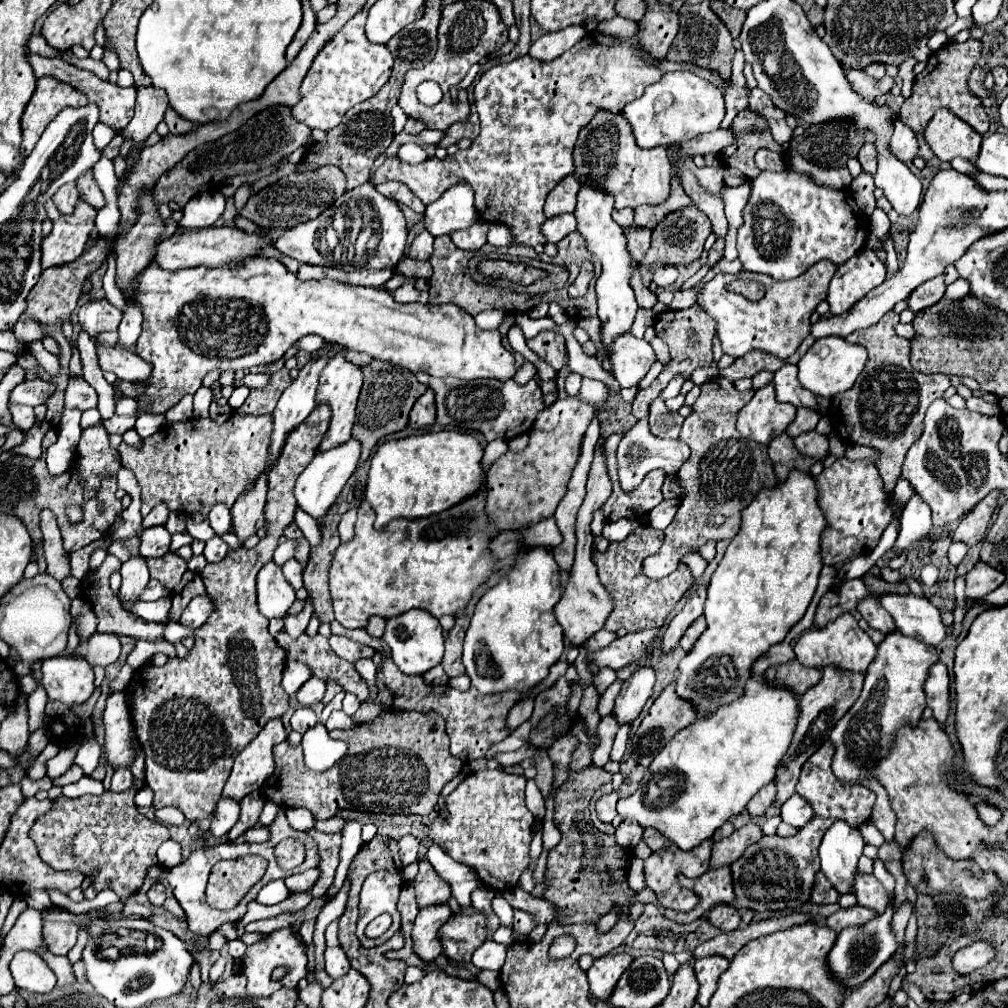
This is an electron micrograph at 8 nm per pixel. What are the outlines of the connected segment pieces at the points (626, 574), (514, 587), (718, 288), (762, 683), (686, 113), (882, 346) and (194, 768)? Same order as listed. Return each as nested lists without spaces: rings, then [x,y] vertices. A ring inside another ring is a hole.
[[[640,525],[632,535],[628,535],[620,543],[610,543],[606,553],[596,553],[592,559],[598,567],[598,577],[600,583],[606,587],[614,601],[614,609],[610,617],[606,619],[606,629],[608,631],[620,631],[626,629],[628,633],[650,629],[650,627],[660,627],[664,625],[664,619],[668,613],[674,609],[674,605],[684,597],[684,593],[692,587],[694,579],[688,565],[680,561],[678,569],[670,573],[664,579],[652,581],[644,575],[642,571],[642,561],[654,553],[660,551],[660,545],[664,541],[664,533],[650,527],[650,525]]]
[[[534,547],[528,555],[518,559],[510,575],[480,597],[466,631],[462,655],[472,687],[482,695],[504,691],[528,695],[548,677],[550,667],[564,653],[564,631],[552,613],[560,595],[560,569],[552,551]]]
[[[824,259],[812,265],[800,277],[788,279],[788,281],[776,281],[770,275],[760,275],[760,273],[750,273],[750,271],[742,271],[740,275],[716,275],[700,291],[698,303],[716,319],[718,339],[726,355],[742,357],[752,349],[764,349],[780,359],[786,359],[798,349],[804,337],[810,335],[810,315],[816,311],[816,305],[826,299],[828,285],[836,269],[838,267],[832,261]],[[740,277],[762,283],[766,287],[766,295],[760,301],[748,301],[742,295],[730,293],[726,285],[732,279],[740,279]]]
[[[752,675],[738,699],[718,707],[714,713],[698,717],[692,725],[674,735],[674,739],[654,757],[648,767],[652,773],[640,781],[638,791],[618,801],[620,817],[636,819],[642,827],[656,827],[684,851],[700,845],[704,839],[712,837],[724,821],[742,813],[758,789],[774,781],[778,765],[788,753],[798,725],[798,701],[800,699],[792,689],[768,683],[764,677],[756,679]]]
[[[672,71],[662,75],[658,83],[648,85],[640,99],[628,103],[624,107],[624,115],[634,129],[636,143],[650,149],[658,145],[690,141],[702,133],[716,131],[726,115],[726,107],[724,95],[714,83],[690,71]]]
[[[888,311],[876,325],[858,329],[846,339],[850,343],[864,345],[868,349],[868,363],[860,373],[856,387],[836,395],[832,399],[832,423],[840,437],[848,443],[870,445],[880,449],[882,459],[876,463],[880,477],[884,479],[888,501],[896,511],[898,505],[892,497],[896,479],[900,477],[900,467],[906,455],[906,449],[918,441],[924,429],[924,413],[928,405],[944,395],[950,387],[948,375],[922,375],[910,365],[910,339],[900,337],[894,327],[900,323],[894,311]]]
[[[322,403],[304,419],[304,423],[290,431],[290,437],[286,437],[280,457],[268,473],[268,537],[260,539],[260,543],[252,549],[242,547],[238,551],[230,551],[220,563],[206,565],[206,569],[200,573],[206,585],[206,593],[212,593],[216,601],[216,611],[208,617],[204,627],[196,631],[196,643],[190,649],[190,655],[186,659],[168,659],[168,663],[162,667],[146,663],[136,673],[136,679],[128,685],[128,703],[134,717],[134,733],[146,755],[146,785],[154,791],[154,809],[172,805],[178,807],[192,823],[206,819],[214,811],[214,805],[222,795],[234,757],[260,733],[260,729],[270,719],[282,717],[288,711],[288,695],[280,687],[282,671],[286,665],[286,651],[270,635],[268,619],[262,617],[256,605],[256,575],[258,569],[262,569],[262,565],[272,559],[272,553],[278,547],[278,537],[294,519],[294,481],[298,479],[298,473],[302,473],[302,469],[306,469],[306,465],[312,461],[314,449],[320,445],[330,425],[330,417],[330,407]]]

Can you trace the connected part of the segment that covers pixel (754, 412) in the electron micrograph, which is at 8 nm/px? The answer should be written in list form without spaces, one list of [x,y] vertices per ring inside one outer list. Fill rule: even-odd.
[[[768,383],[758,389],[750,403],[746,403],[738,413],[738,431],[742,437],[768,445],[774,433],[782,433],[786,423],[796,415],[796,407],[790,403],[776,401],[774,385]]]

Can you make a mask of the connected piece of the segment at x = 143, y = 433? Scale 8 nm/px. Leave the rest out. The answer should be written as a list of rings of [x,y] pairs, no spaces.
[[[144,413],[137,417],[135,429],[140,438],[144,439],[162,429],[162,426],[166,427],[166,425],[168,423],[165,414]]]

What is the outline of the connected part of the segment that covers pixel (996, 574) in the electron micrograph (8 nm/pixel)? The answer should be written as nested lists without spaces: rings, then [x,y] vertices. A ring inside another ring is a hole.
[[[978,561],[966,575],[966,597],[970,601],[976,601],[988,593],[992,593],[996,587],[1004,583],[1006,575],[998,569],[986,565],[984,561]]]

